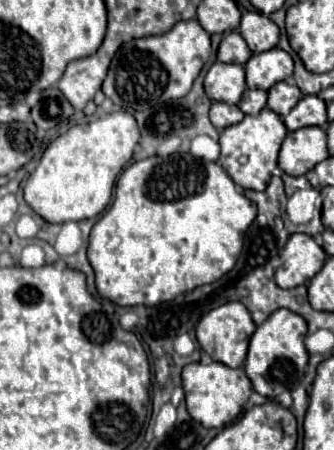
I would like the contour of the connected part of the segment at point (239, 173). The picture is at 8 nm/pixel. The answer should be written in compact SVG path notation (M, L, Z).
M265 107L259 115L255 117L247 115L241 123L235 123L221 131L221 139L219 139L221 157L217 163L243 189L265 191L271 179L271 171L277 167L277 155L279 155L285 135L287 135L287 127L283 119L277 113L273 113L269 107Z

